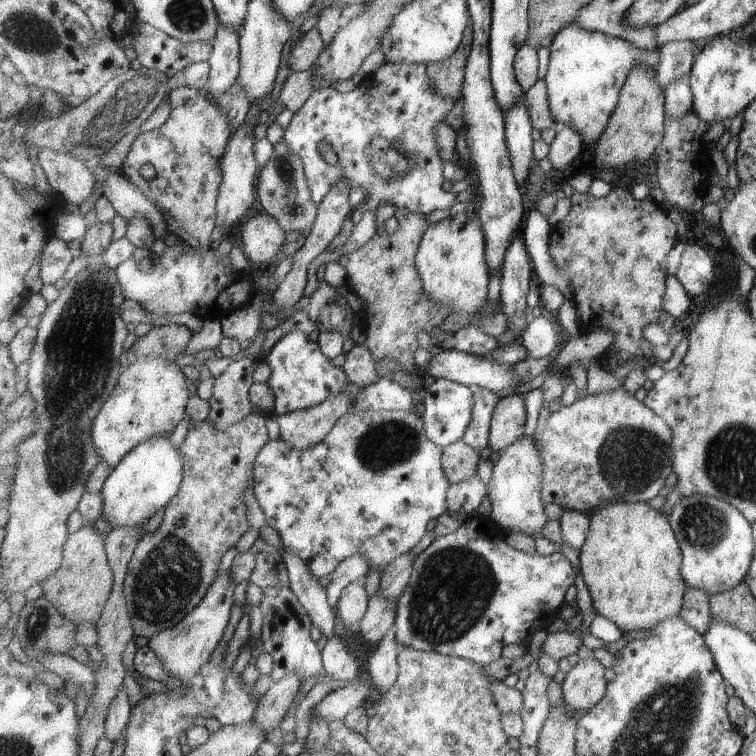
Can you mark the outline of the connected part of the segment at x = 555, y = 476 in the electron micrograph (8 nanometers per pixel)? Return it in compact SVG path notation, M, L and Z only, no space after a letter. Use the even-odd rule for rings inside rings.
M622 384L612 392L589 395L556 412L551 412L544 406L533 438L544 460L542 499L545 505L555 503L565 510L592 515L595 510L602 509L615 500L648 503L661 494L665 480L673 471L673 437L667 421L653 412L644 401L629 394Z

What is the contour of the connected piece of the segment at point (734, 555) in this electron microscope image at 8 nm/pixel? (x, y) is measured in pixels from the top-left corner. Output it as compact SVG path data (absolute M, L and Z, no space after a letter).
M705 495L683 497L668 519L684 556L682 577L688 586L703 590L709 597L741 584L754 560L754 525L737 508Z

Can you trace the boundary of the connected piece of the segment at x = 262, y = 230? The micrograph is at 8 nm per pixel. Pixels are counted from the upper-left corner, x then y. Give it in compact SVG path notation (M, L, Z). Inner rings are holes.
M261 211L244 224L241 238L245 258L255 264L263 264L271 258L281 257L285 231L275 217Z

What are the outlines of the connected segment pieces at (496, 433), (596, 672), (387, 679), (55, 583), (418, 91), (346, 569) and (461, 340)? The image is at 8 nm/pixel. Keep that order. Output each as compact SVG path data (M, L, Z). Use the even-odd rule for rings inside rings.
M508 394L495 407L490 426L490 448L502 453L525 434L527 407L523 395Z
M595 658L581 659L566 675L560 688L564 702L575 710L591 710L606 695L605 666Z
M393 626L368 659L369 677L381 697L389 693L390 688L397 682L400 673L398 656L401 649L401 644L396 641L396 626Z
M84 522L82 528L69 535L64 552L62 567L41 584L43 596L77 626L85 623L95 625L110 599L115 582L114 569L106 551L106 536L92 524Z
M387 61L374 73L365 76L363 82L348 93L337 92L337 90L332 87L325 87L322 85L311 95L311 98L294 113L294 117L289 123L289 126L284 129L283 138L290 144L292 151L295 151L295 154L303 161L306 179L310 184L312 196L317 204L321 204L323 199L330 194L331 189L343 180L348 181L353 188L361 188L364 190L365 198L362 201L362 207L364 207L366 211L371 211L372 213L377 212L379 204L383 204L383 202L389 202L389 204L393 204L397 209L407 209L411 212L424 215L431 214L433 210L447 210L455 204L455 198L457 198L457 196L455 196L456 194L443 190L443 182L445 182L446 177L444 176L444 162L441 154L442 148L438 143L436 131L438 130L438 124L445 122L449 118L449 114L457 108L459 100L452 99L451 97L444 97L435 90L434 84L429 76L428 65L427 63L390 63ZM323 143L331 144L340 157L336 165L329 164L320 153L320 146Z
M353 555L345 559L331 574L330 583L326 586L329 604L335 609L343 590L353 581L361 581L371 570L368 558L363 555Z
M470 322L463 330L447 334L447 338L440 346L443 350L457 349L473 355L485 356L486 353L494 351L499 346L499 342Z

